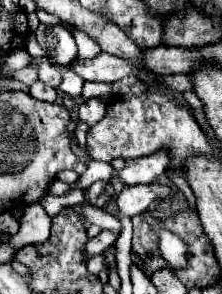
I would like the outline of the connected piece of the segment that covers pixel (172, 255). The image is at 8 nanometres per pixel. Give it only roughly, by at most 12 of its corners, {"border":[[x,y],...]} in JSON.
{"border":[[158,227],[160,249],[172,267],[186,265],[186,245]]}

